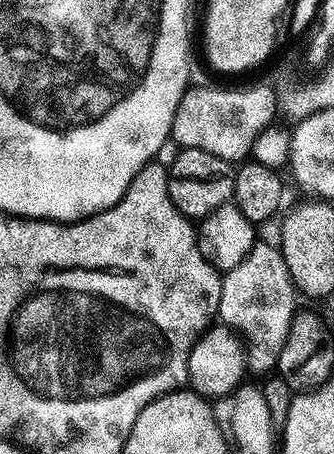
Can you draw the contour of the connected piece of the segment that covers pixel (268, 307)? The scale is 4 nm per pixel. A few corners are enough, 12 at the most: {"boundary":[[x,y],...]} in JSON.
{"boundary":[[281,249],[222,274],[218,318],[251,375],[277,371],[296,313]]}

